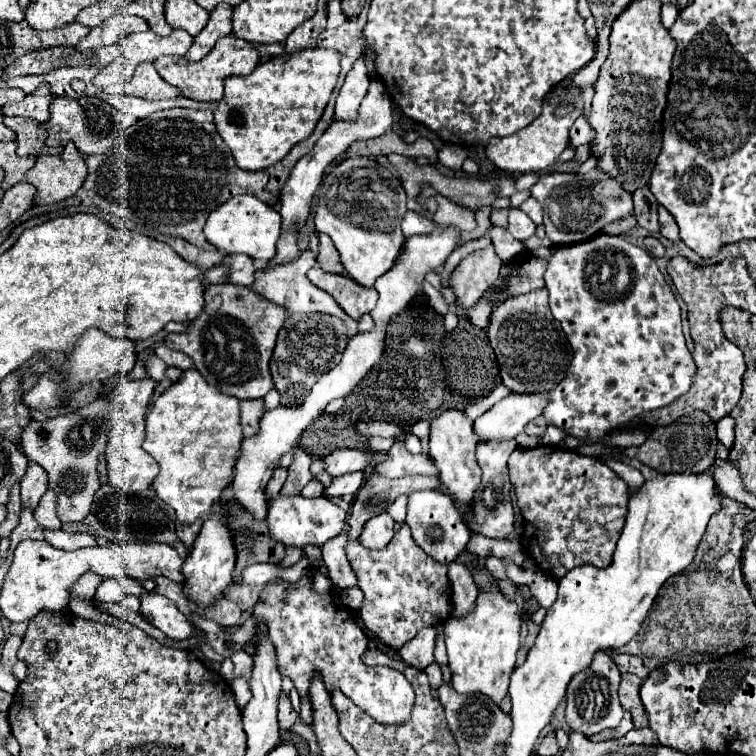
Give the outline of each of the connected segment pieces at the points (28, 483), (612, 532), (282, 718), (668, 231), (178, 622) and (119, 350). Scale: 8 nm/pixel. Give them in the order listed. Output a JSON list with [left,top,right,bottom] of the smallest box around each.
[[20,464,48,510],[508,444,628,580],[278,694,298,730],[658,206,678,240],[140,594,196,640],[68,328,136,390]]

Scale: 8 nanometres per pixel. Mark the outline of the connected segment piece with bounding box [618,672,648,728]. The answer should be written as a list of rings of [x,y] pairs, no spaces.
[[[622,674],[622,682],[620,682],[620,702],[624,706],[624,710],[628,710],[632,714],[634,720],[634,728],[646,728],[648,726],[648,716],[644,710],[644,704],[640,700],[640,686],[642,680],[636,674]]]

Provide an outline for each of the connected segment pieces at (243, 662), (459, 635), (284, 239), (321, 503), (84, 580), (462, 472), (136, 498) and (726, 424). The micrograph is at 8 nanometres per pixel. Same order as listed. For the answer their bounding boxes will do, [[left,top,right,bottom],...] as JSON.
[[230,650,252,676],[444,564,522,704],[270,234,300,264],[268,494,346,548],[72,572,102,598],[430,410,480,506],[62,484,186,558],[716,420,734,448]]

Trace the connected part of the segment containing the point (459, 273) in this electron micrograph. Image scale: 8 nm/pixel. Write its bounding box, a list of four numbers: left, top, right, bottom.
[448,246,502,308]

